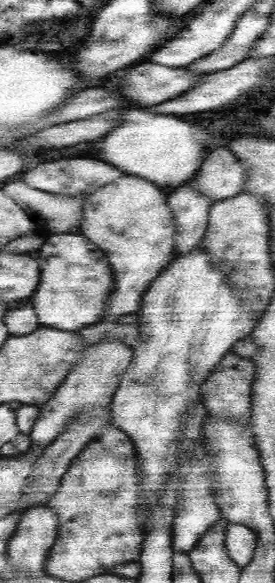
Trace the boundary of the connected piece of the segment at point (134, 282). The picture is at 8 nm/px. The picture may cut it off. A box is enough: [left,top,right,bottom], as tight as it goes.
[80,176,176,322]

